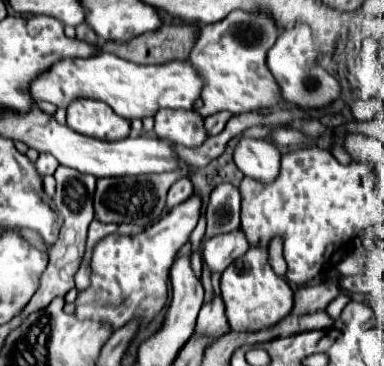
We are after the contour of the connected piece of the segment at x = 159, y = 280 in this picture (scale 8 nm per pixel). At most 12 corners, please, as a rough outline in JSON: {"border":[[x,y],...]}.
{"border":[[193,194],[137,236],[93,252],[77,316],[147,326],[167,302],[179,248],[197,226]]}

